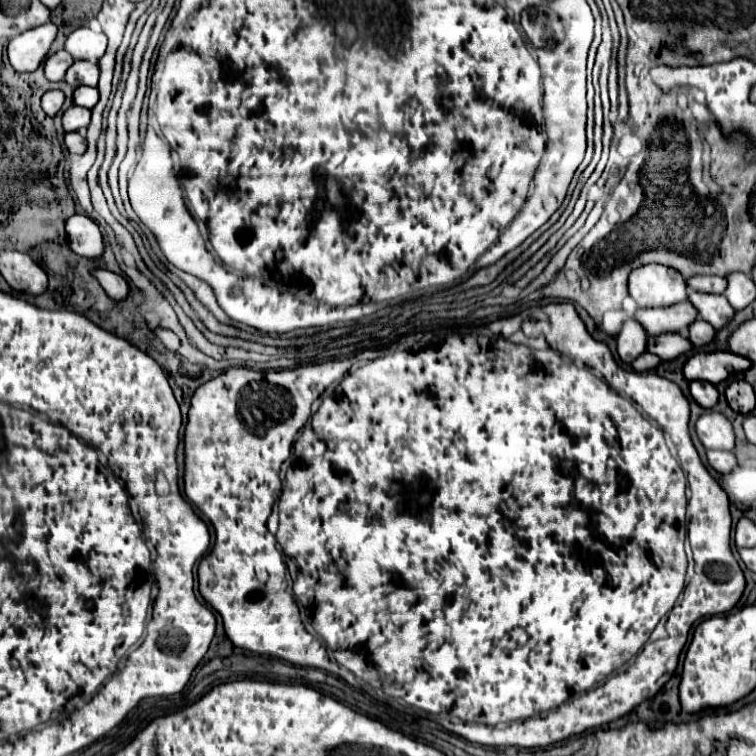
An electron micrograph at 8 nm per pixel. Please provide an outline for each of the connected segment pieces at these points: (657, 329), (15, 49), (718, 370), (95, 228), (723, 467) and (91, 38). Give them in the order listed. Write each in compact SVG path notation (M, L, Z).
M689 301L661 309L639 309L635 317L641 321L641 325L651 337L669 331L677 331L677 333L687 331L689 325L699 319L697 309Z
M45 23L33 29L23 31L9 41L7 53L15 71L35 71L45 55L49 53L51 43L57 37L57 25Z
M715 351L715 353L697 353L693 355L685 367L683 373L689 381L709 381L713 385L729 379L735 373L747 371L753 363L741 355L735 355L731 351Z
M73 215L67 225L67 237L71 249L87 259L97 259L105 251L105 239L99 225L87 215Z
M707 451L707 459L709 459L709 465L721 475L727 475L737 467L735 455L727 451Z
M89 27L75 29L65 41L65 51L69 51L75 59L89 59L91 63L97 63L101 59L105 47L107 37L103 33L91 31Z

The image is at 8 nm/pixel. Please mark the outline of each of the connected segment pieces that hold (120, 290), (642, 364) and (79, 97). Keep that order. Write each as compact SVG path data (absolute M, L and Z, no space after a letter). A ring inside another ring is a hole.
M95 269L93 275L99 279L99 283L103 285L103 289L107 291L107 295L115 301L123 301L129 295L129 283L125 281L125 277L105 271L105 269Z
M645 353L645 355L639 355L635 361L633 361L633 369L635 371L651 371L659 365L659 357L653 355L653 353Z
M77 87L75 89L75 95L73 95L75 105L93 109L97 105L97 101L99 101L99 91L97 89L93 89L93 87Z

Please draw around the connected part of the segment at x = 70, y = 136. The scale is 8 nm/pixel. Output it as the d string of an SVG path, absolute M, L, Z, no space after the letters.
M67 133L65 135L65 145L67 145L69 153L83 155L85 149L87 149L87 139L81 133Z

